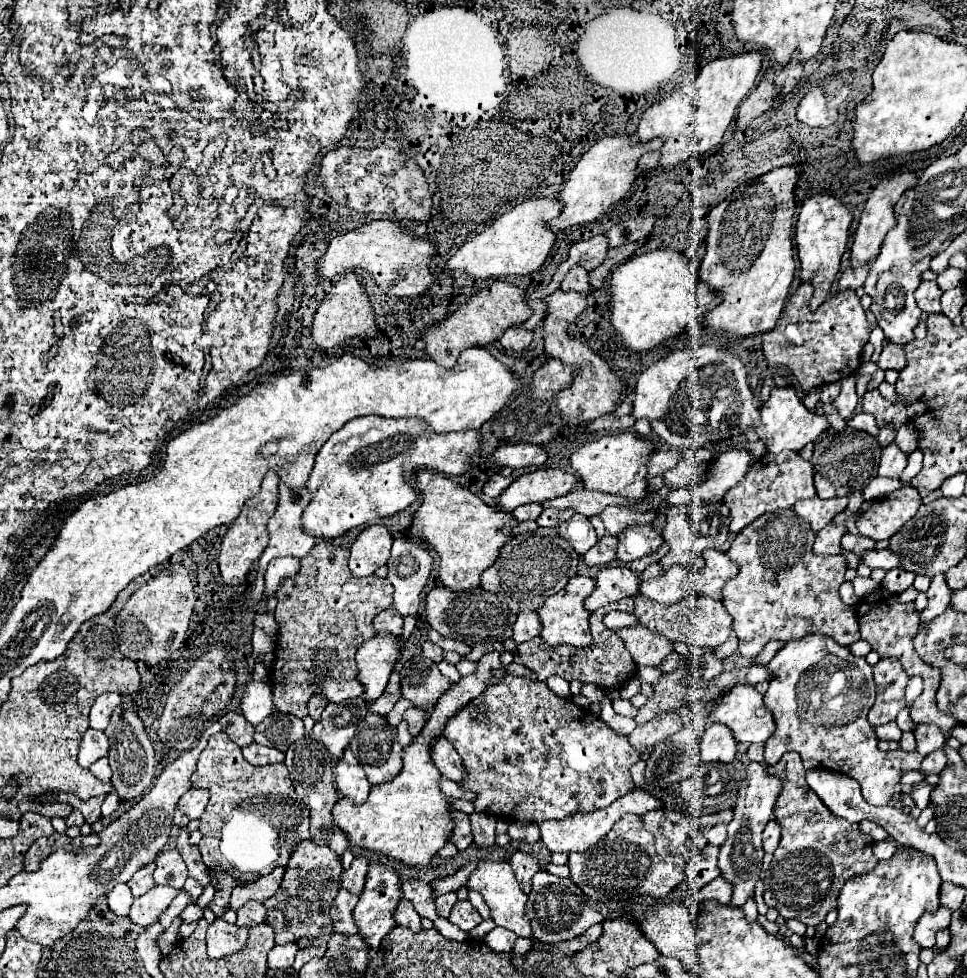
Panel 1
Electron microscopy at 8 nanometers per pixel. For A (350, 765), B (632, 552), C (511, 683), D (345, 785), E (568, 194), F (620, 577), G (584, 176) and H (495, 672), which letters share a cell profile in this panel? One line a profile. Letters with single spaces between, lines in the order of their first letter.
A D
B
C
E G
F
H

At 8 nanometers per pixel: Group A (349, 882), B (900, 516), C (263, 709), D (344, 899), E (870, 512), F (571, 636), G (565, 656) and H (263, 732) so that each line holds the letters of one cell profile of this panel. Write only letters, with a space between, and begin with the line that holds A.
A
B E
C
D
F
G
H

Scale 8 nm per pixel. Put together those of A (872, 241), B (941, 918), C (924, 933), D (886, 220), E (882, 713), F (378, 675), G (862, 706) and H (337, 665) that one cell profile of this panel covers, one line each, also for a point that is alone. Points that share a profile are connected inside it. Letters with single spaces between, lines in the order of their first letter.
A D
B C
E
F
G
H

